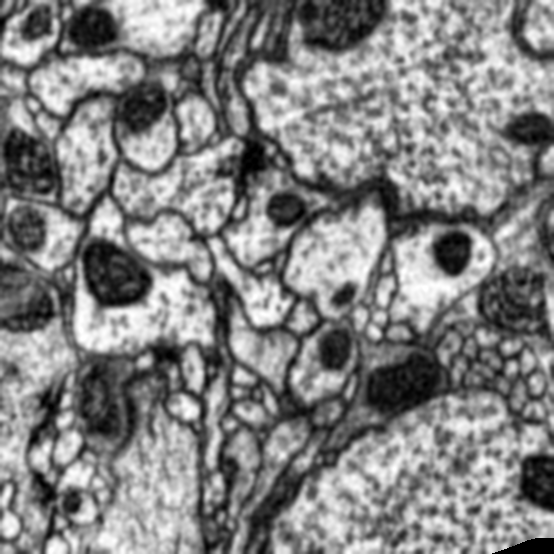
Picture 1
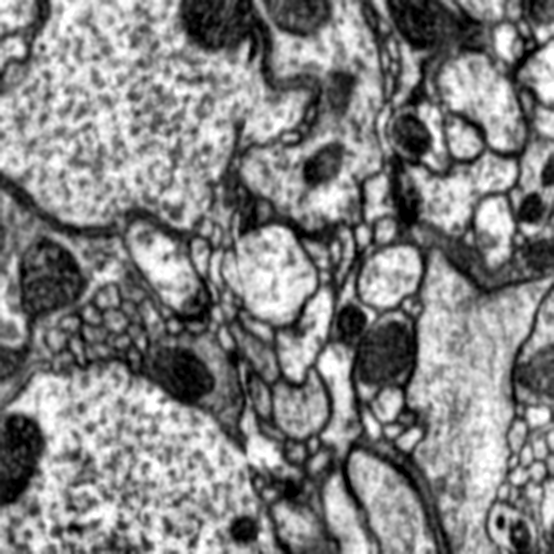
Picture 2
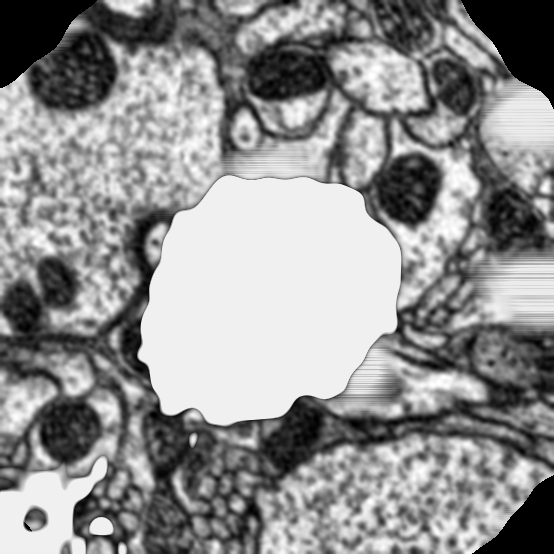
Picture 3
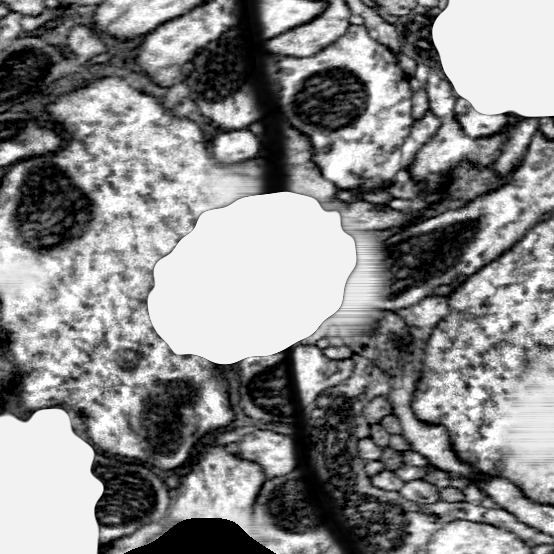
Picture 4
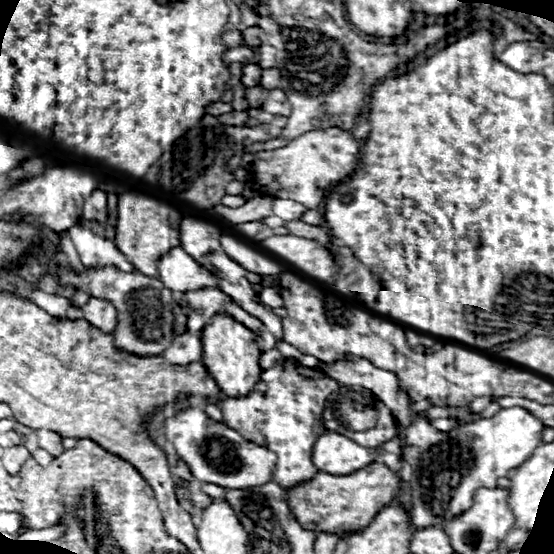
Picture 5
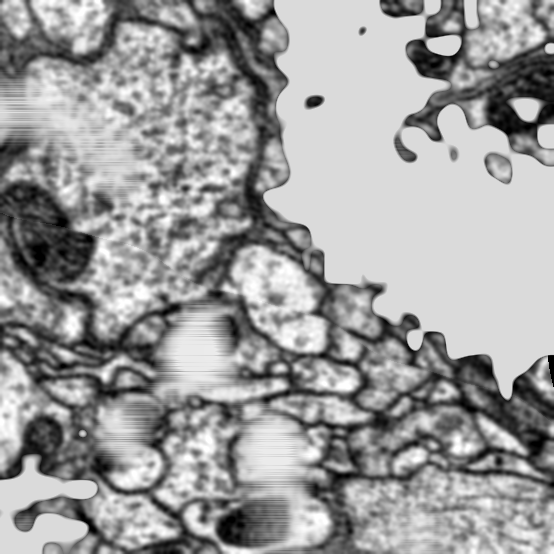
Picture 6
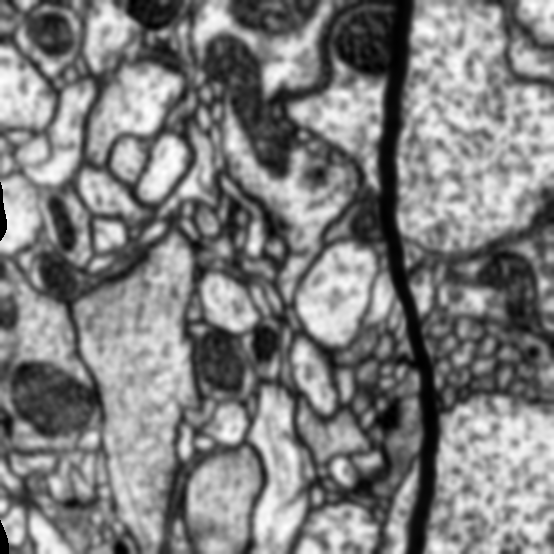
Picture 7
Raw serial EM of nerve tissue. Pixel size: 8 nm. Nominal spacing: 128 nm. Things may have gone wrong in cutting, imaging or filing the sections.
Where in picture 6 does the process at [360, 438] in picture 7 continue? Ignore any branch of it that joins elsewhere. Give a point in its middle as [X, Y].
[389, 375]

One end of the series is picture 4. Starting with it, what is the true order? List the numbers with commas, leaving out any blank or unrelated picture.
4, 3, 1, 6, 5, 2, 7

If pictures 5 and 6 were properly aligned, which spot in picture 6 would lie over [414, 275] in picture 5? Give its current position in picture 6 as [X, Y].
[159, 240]

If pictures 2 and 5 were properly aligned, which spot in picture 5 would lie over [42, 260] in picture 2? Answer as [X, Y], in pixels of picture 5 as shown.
[337, 52]

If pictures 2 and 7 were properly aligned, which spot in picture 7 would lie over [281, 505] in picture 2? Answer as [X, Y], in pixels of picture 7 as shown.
[349, 519]

